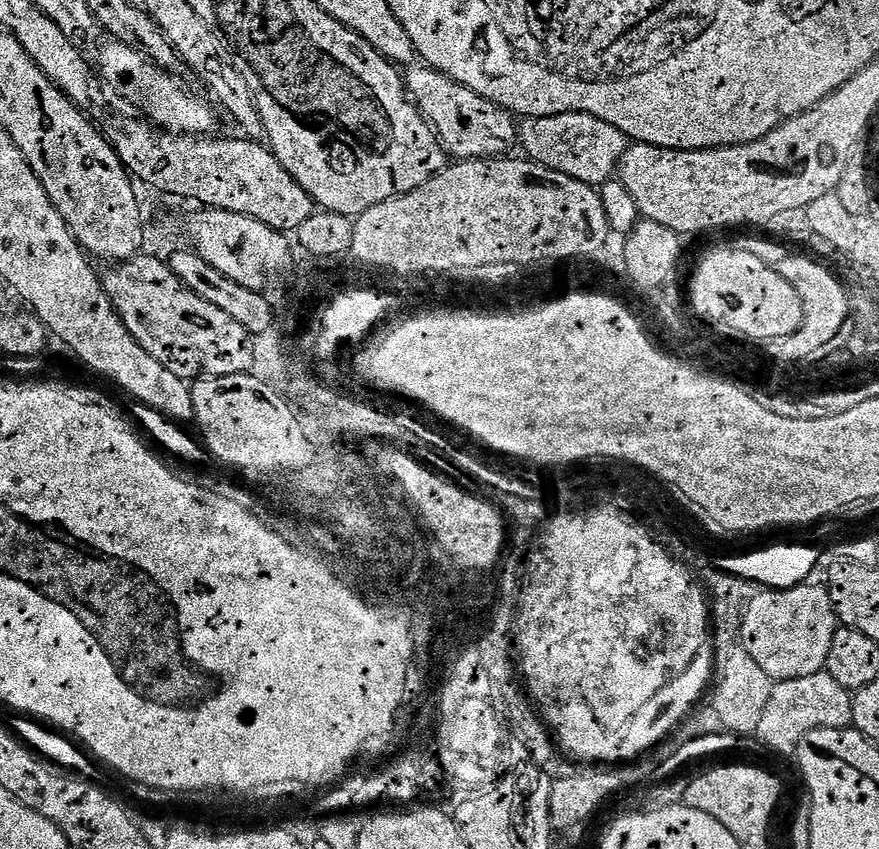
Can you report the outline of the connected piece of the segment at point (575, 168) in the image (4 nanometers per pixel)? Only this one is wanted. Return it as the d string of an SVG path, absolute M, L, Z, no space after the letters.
M567 112L558 116L538 116L527 121L528 124L522 128L522 148L526 151L527 159L548 168L553 174L569 176L572 180L577 180L589 186L600 186L608 179L617 175L620 161L630 150L630 141L627 136L621 134L610 122L602 122L590 114L581 112Z

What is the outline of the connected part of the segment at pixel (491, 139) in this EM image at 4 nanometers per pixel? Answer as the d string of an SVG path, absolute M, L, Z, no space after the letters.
M412 66L406 72L406 91L424 119L432 125L444 151L457 161L504 158L518 144L518 124L513 113L482 98L464 84L429 66Z

